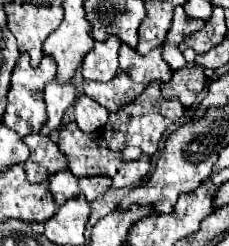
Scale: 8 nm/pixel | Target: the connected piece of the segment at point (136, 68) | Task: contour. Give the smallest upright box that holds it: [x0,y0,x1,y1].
[84,45,172,111]

